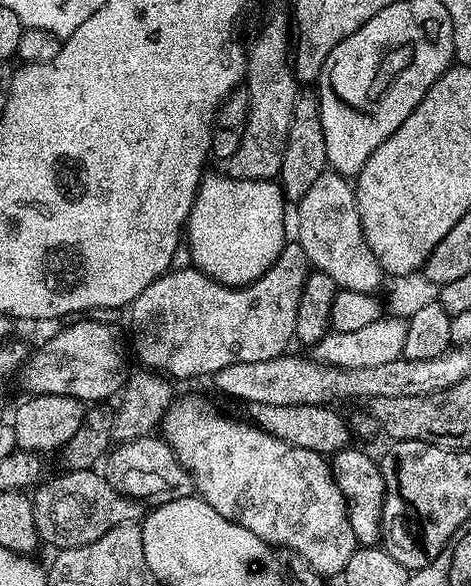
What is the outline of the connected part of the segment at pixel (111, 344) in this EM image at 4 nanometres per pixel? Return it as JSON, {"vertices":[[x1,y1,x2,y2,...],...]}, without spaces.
{"vertices":[[82,319,55,335,43,348,28,359,27,392,61,394,77,398,84,404,115,397,123,390,128,377,125,354,118,334,101,322]]}

